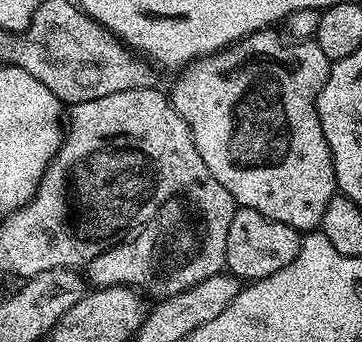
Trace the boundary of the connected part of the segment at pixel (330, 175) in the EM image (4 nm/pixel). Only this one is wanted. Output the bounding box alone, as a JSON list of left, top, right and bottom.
[169,30,337,234]

